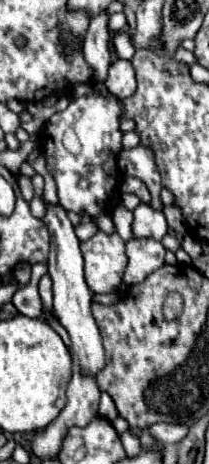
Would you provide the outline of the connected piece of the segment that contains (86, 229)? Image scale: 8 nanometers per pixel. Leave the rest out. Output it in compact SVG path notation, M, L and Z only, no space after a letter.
M83 213L83 215L81 215L81 223L75 227L75 235L77 235L81 241L85 241L85 239L93 237L95 233L97 233L97 223L95 223L95 219Z

